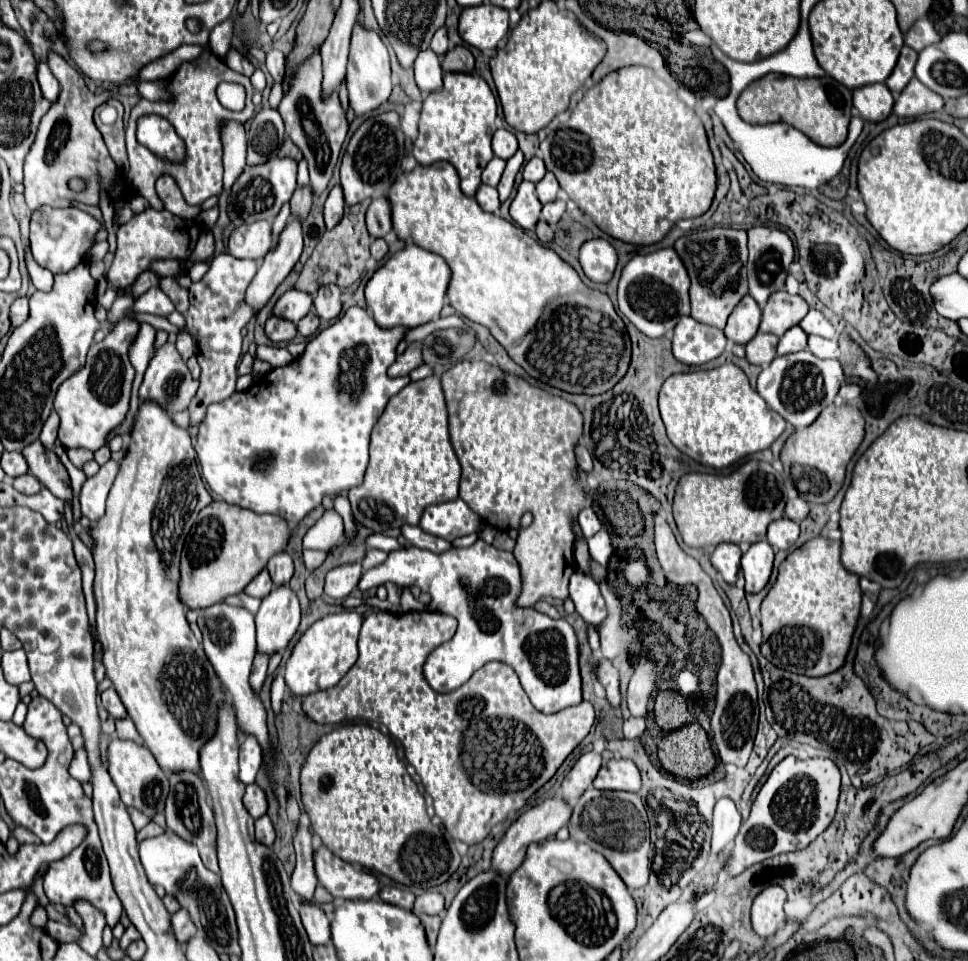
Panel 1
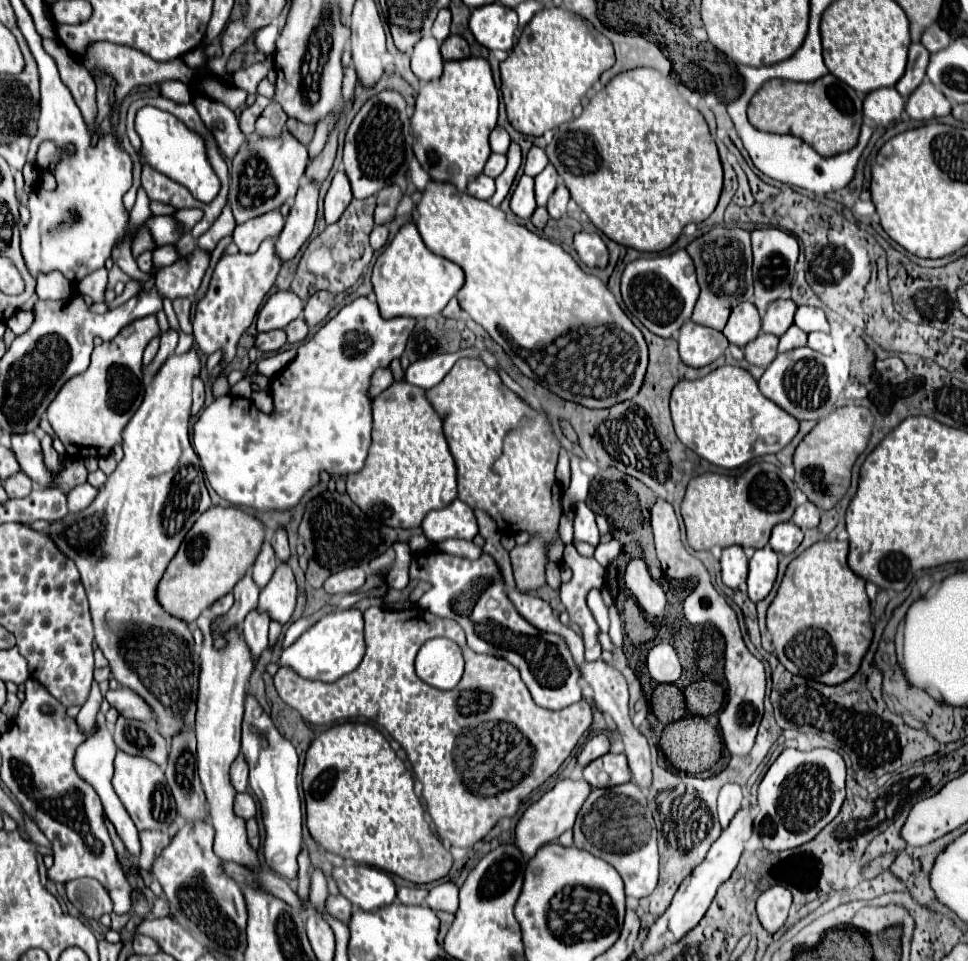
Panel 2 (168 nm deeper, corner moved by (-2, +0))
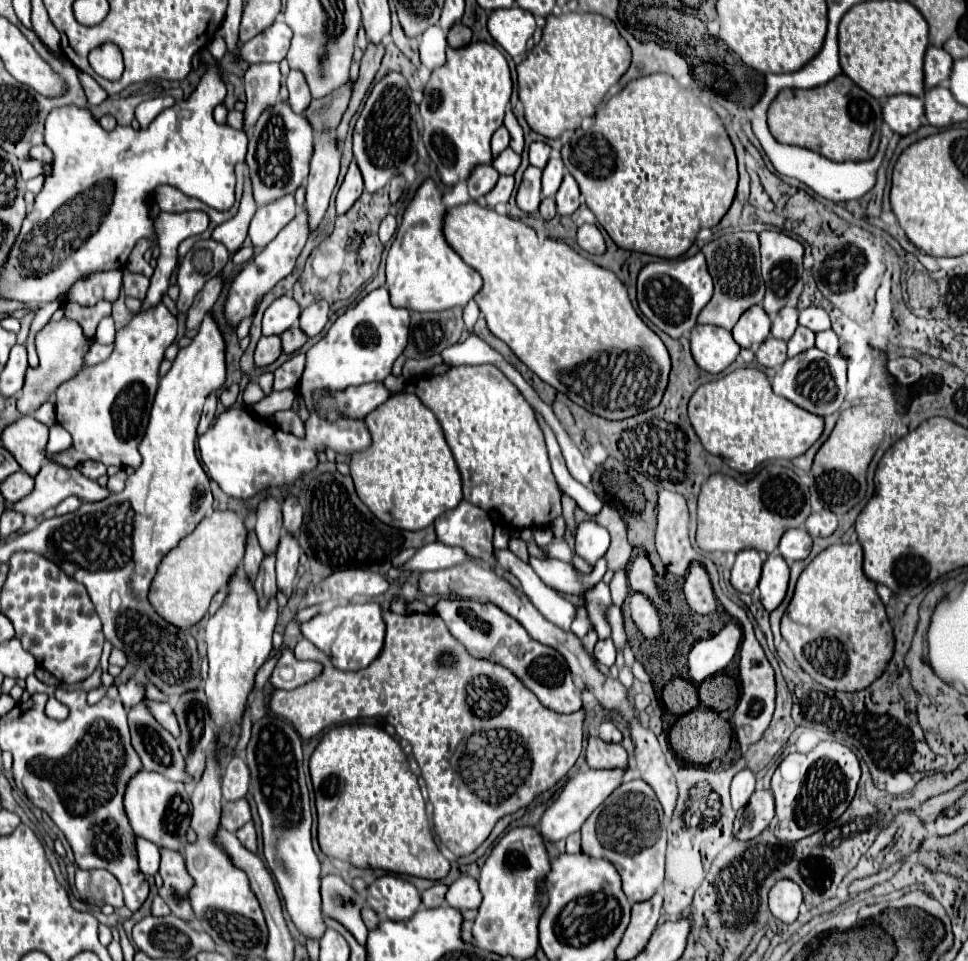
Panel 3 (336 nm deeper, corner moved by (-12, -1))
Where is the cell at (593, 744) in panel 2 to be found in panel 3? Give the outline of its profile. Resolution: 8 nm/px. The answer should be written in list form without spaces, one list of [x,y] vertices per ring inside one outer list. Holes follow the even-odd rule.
[[[602,722],[600,728],[598,728],[598,736],[604,742],[614,742],[614,744],[620,744],[622,742],[622,732],[612,722]]]

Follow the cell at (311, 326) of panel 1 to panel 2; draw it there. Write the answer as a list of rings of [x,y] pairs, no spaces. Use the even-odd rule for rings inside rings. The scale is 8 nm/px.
[[[298,317],[290,325],[286,325],[284,333],[286,333],[288,343],[300,343],[306,337],[306,333],[308,333],[308,325],[306,325],[306,321],[302,317]]]

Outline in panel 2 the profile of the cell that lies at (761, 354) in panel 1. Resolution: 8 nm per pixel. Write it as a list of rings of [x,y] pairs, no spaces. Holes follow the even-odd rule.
[[[760,333],[754,341],[750,341],[744,347],[746,361],[752,363],[752,365],[758,365],[758,367],[768,367],[774,361],[774,357],[778,355],[776,347],[778,347],[778,337],[776,335]]]

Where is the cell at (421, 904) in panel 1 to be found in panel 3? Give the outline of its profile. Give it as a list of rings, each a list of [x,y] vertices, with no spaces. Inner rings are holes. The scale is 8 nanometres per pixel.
[[[462,876],[450,884],[446,892],[446,904],[456,910],[476,910],[482,902],[478,882],[472,876]]]

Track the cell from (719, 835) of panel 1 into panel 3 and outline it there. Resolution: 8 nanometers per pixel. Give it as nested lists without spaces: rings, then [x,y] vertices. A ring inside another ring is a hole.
[[[742,770],[734,776],[732,786],[730,786],[730,794],[732,794],[732,808],[740,810],[748,804],[750,796],[756,790],[756,776],[750,770]]]

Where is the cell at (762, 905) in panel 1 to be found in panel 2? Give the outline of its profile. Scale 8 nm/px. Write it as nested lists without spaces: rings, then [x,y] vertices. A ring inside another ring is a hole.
[[[774,885],[774,887],[766,889],[758,897],[758,905],[756,905],[762,927],[770,933],[778,931],[788,917],[790,905],[792,905],[792,893],[786,887]]]

